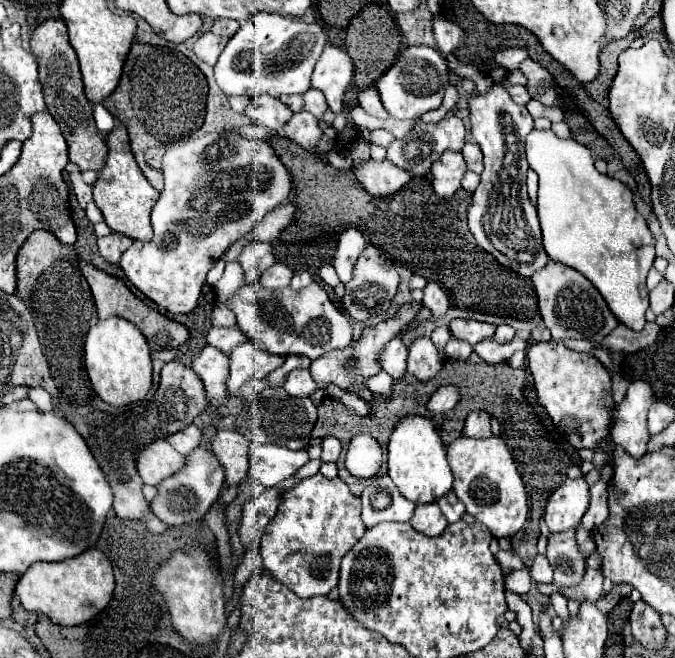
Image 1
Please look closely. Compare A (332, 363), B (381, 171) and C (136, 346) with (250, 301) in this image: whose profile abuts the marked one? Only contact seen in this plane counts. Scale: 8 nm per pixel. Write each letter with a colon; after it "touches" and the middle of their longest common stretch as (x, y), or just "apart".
A: touches (341, 348)
B: apart
C: apart

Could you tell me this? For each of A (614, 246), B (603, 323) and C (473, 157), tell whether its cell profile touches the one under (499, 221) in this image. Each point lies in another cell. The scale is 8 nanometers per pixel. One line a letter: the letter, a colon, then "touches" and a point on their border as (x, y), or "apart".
A: touches (541, 233)
B: touches (539, 268)
C: touches (482, 153)

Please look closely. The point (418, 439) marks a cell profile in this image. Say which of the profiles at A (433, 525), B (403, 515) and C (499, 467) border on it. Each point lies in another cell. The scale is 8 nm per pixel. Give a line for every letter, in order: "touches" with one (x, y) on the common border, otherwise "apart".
A: touches (425, 504)
B: touches (399, 490)
C: touches (449, 467)

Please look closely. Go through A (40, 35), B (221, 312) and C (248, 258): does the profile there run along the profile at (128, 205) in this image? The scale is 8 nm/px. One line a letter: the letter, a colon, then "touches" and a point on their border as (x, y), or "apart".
A: touches (106, 153)
B: apart
C: apart

